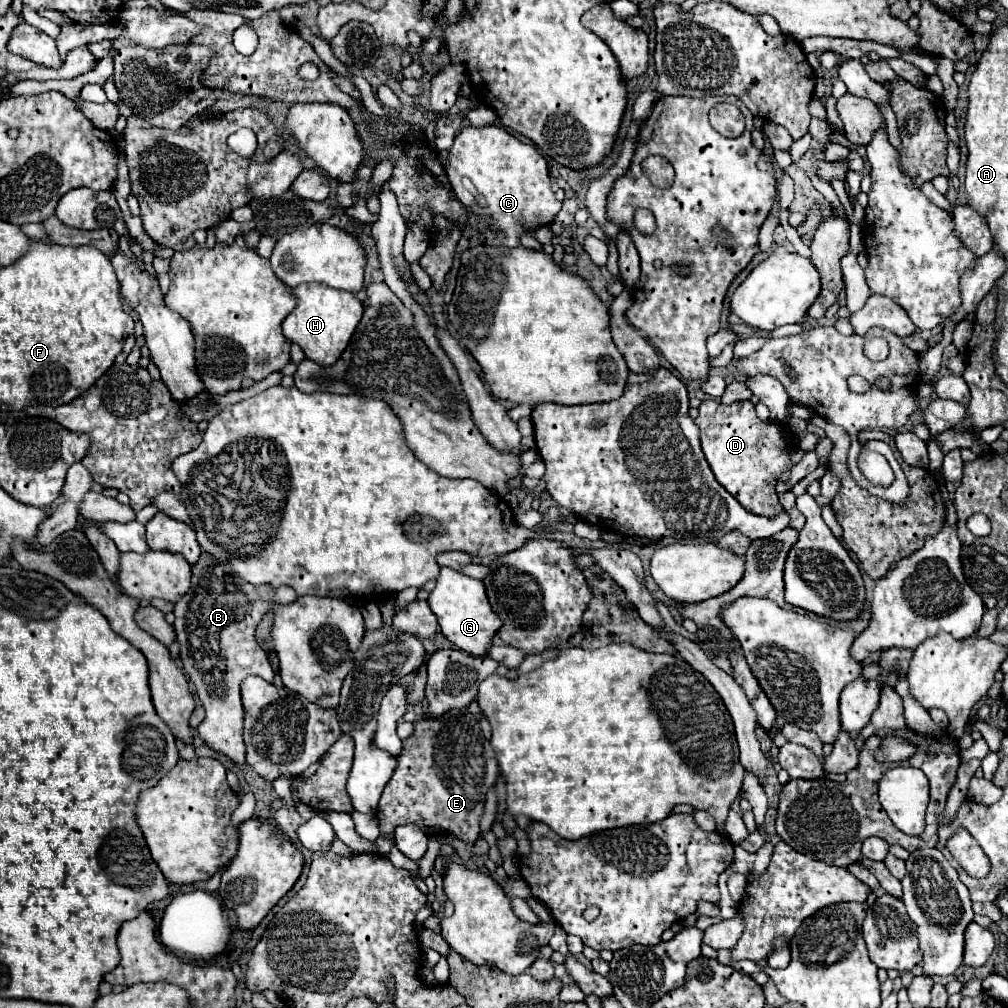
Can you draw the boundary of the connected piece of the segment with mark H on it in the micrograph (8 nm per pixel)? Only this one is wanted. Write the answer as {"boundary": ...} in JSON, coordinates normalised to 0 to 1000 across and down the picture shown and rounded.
{"boundary":[[[302,281],[292,287],[292,293],[296,297],[294,307],[282,316],[280,328],[282,332],[298,342],[304,356],[313,358],[315,362],[331,362],[335,354],[341,350],[353,322],[359,314],[359,301],[357,297],[347,289],[337,289],[331,285],[323,285],[317,281]]]}

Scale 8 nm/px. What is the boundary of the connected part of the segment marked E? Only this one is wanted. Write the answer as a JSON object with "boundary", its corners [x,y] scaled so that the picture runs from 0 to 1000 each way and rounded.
{"boundary":[[[468,695],[458,703],[446,703],[437,711],[413,713],[411,727],[399,735],[395,761],[387,777],[383,779],[373,803],[373,811],[377,814],[377,828],[391,830],[393,820],[411,816],[411,818],[417,818],[423,828],[448,826],[468,840],[476,830],[476,811],[480,807],[482,787],[496,769],[494,753],[486,739],[486,731],[488,731],[488,721],[472,695]]]}

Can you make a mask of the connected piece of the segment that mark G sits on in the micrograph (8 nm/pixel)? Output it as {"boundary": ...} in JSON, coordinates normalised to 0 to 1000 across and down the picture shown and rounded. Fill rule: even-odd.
{"boundary":[[[437,564],[435,576],[433,576],[433,584],[427,588],[427,604],[431,606],[431,610],[435,612],[437,624],[440,628],[440,632],[452,640],[456,646],[462,646],[468,652],[482,652],[484,644],[488,642],[488,634],[494,628],[494,624],[498,622],[498,614],[488,606],[484,592],[482,592],[482,584],[480,578],[476,574],[458,570],[450,564]]]}

